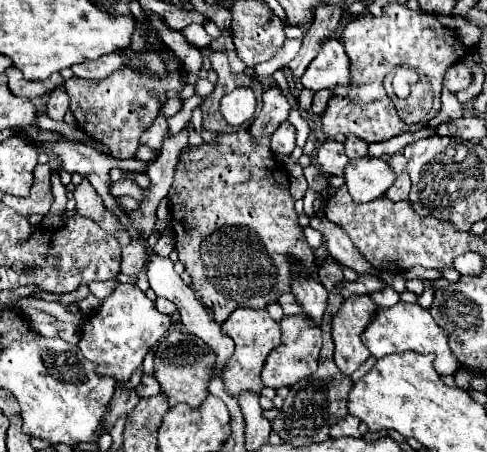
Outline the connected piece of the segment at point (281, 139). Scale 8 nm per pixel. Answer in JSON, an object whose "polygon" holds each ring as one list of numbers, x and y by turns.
{"polygon":[[282,122,272,136,272,152,292,154,296,148,296,128,290,122]]}

